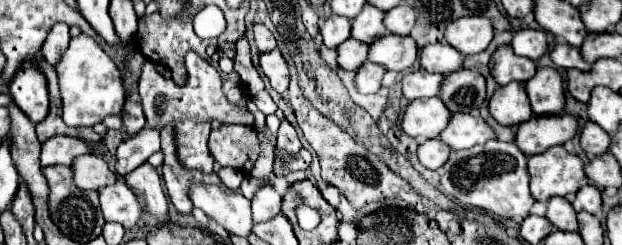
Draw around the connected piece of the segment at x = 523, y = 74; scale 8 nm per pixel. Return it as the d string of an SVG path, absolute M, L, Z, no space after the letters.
M507 44L507 46L499 46L493 56L491 56L491 62L489 62L489 70L491 74L495 76L497 84L509 84L511 80L517 80L517 82L527 82L537 66L533 60L529 58L521 58L513 52L513 48Z

